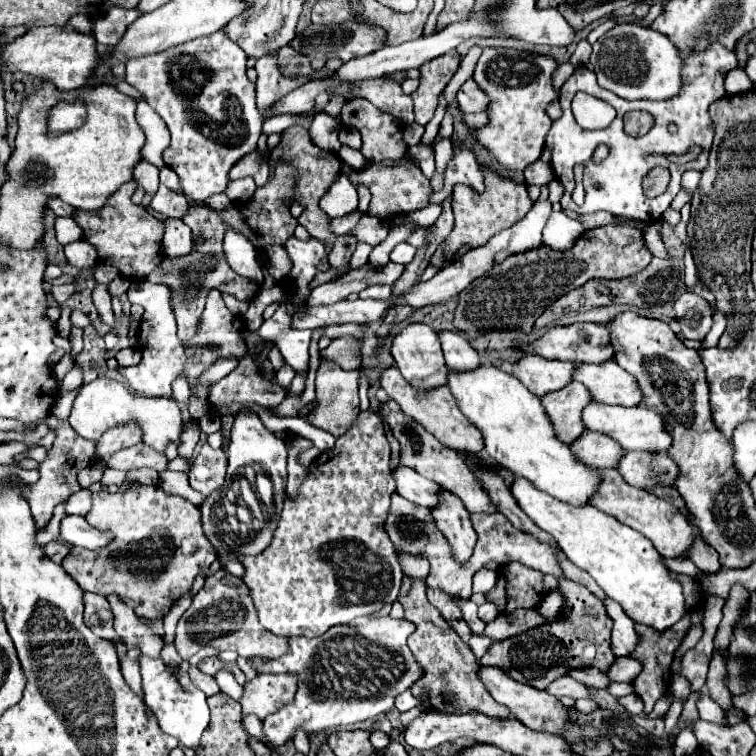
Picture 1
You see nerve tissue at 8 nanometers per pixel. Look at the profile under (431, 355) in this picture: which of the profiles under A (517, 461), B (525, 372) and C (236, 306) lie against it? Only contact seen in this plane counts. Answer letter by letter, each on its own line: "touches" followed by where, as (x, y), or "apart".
A: touches (446, 376)
B: apart
C: apart

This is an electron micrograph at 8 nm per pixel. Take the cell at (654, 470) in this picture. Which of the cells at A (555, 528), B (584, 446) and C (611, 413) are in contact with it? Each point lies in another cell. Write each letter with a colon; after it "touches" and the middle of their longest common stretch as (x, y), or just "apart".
A: apart
B: touches (619, 459)
C: touches (638, 450)

